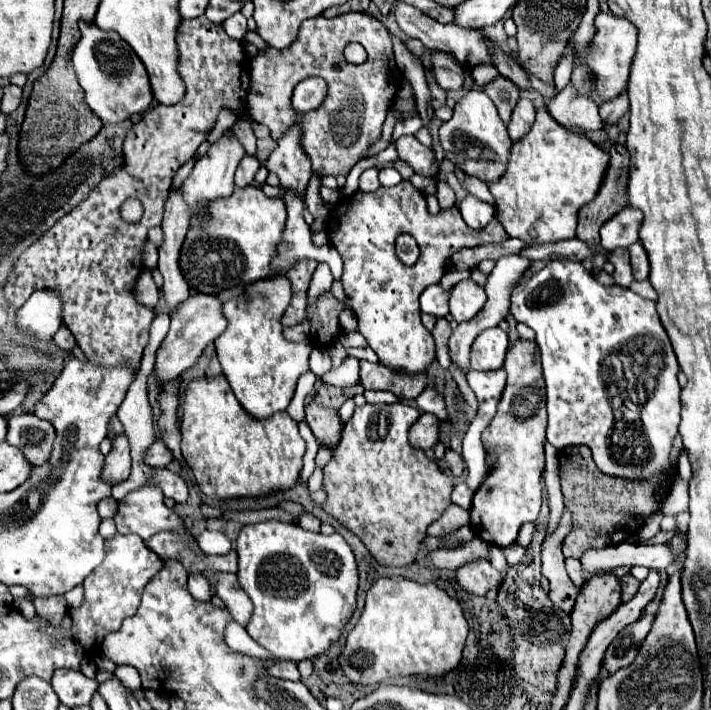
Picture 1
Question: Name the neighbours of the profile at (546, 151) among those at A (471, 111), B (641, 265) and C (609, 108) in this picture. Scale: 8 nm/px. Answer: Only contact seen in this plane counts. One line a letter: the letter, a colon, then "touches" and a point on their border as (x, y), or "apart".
A: touches (506, 168)
B: apart
C: apart

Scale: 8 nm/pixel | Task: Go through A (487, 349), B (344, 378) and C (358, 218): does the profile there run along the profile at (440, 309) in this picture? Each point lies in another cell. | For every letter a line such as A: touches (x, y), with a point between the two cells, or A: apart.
A: apart
B: apart
C: touches (422, 292)

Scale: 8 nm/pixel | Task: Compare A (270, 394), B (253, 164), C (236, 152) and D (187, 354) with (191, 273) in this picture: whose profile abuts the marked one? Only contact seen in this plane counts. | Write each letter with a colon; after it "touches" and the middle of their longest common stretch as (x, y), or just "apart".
A: touches (256, 281)
B: touches (244, 186)
C: touches (205, 214)
D: touches (208, 293)

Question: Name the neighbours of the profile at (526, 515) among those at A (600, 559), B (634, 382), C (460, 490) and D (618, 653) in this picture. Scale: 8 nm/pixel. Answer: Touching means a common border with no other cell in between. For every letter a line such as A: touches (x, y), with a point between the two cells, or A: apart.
A: apart
B: touches (544, 389)
C: touches (471, 501)
D: apart

